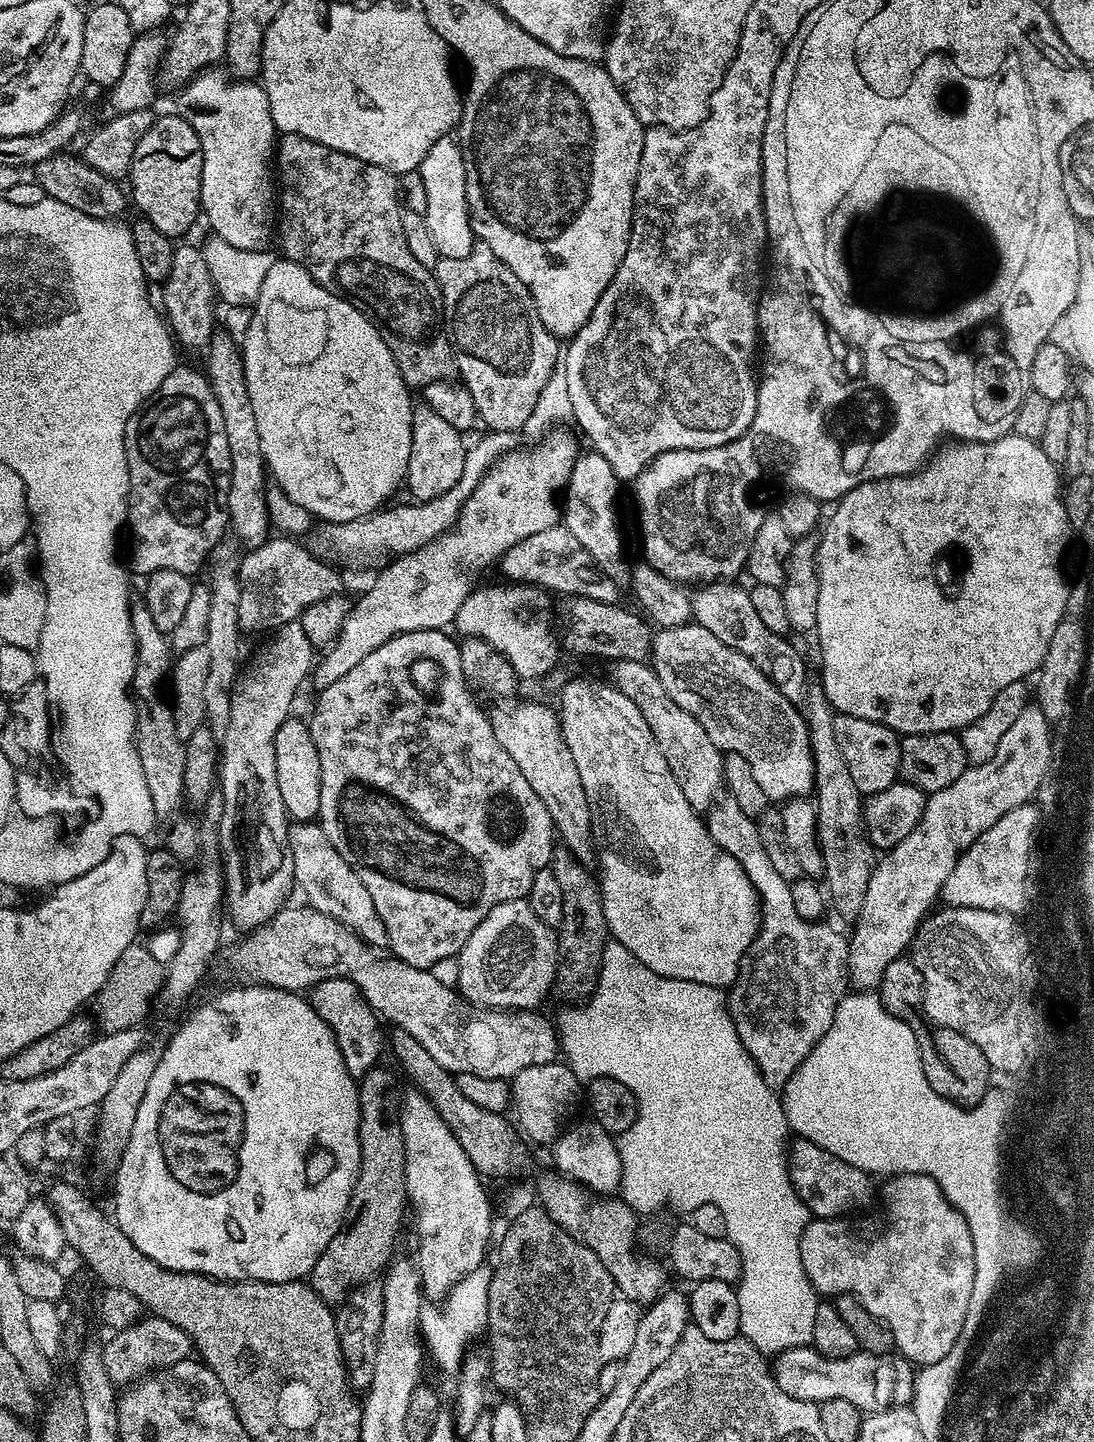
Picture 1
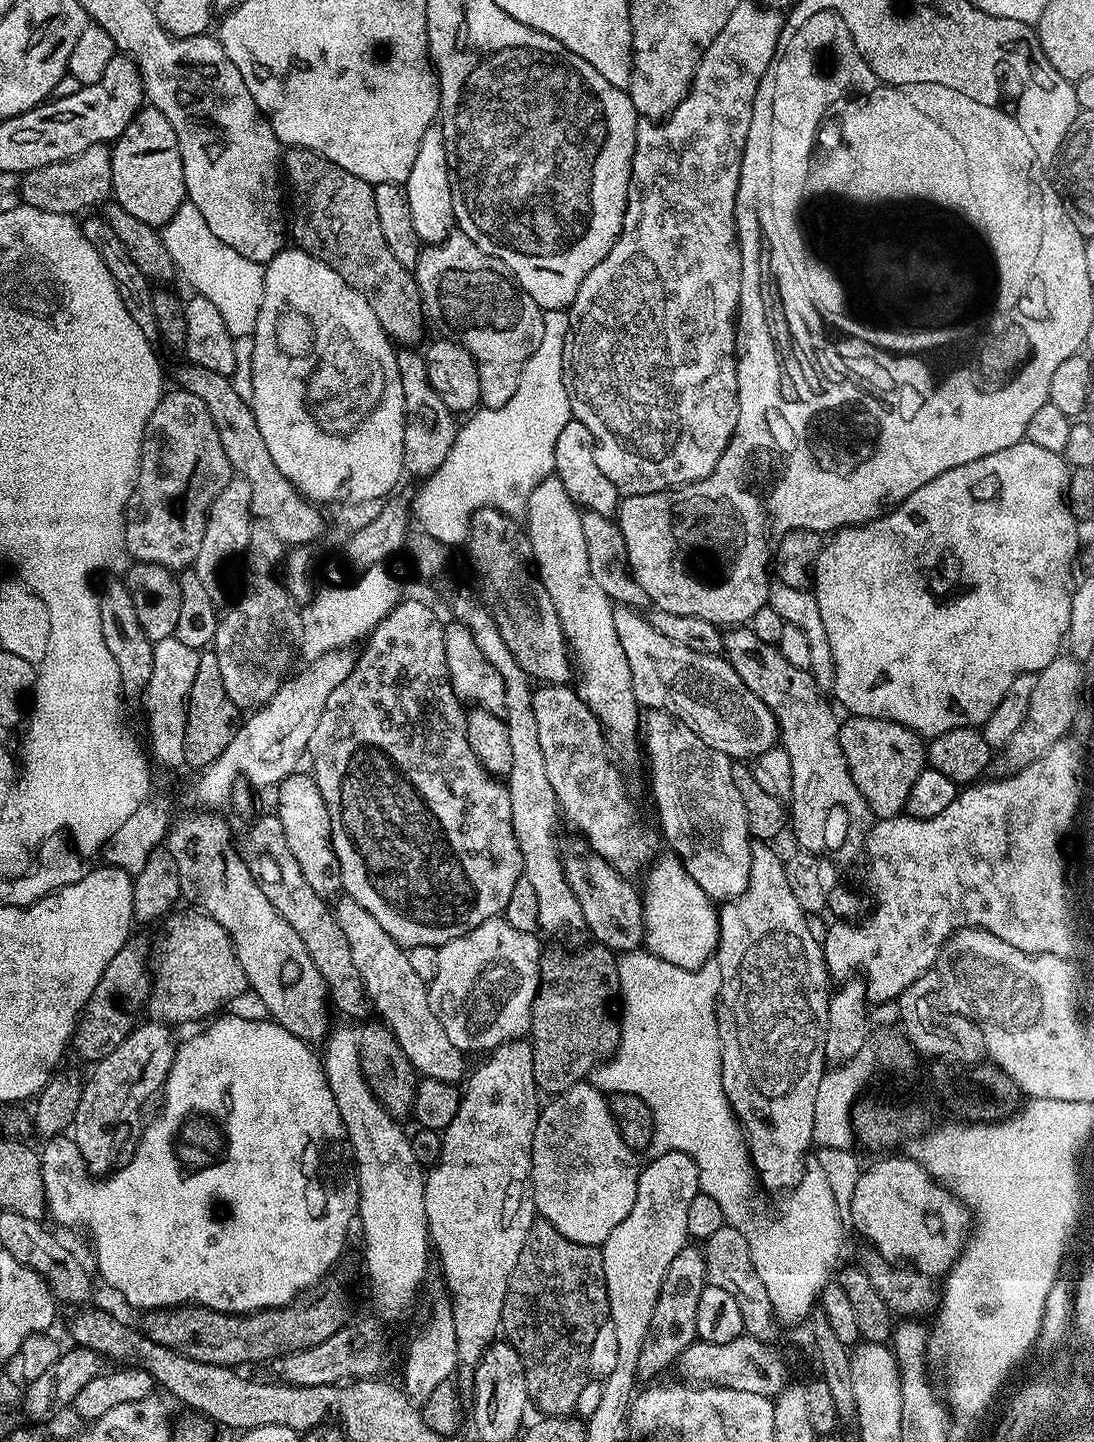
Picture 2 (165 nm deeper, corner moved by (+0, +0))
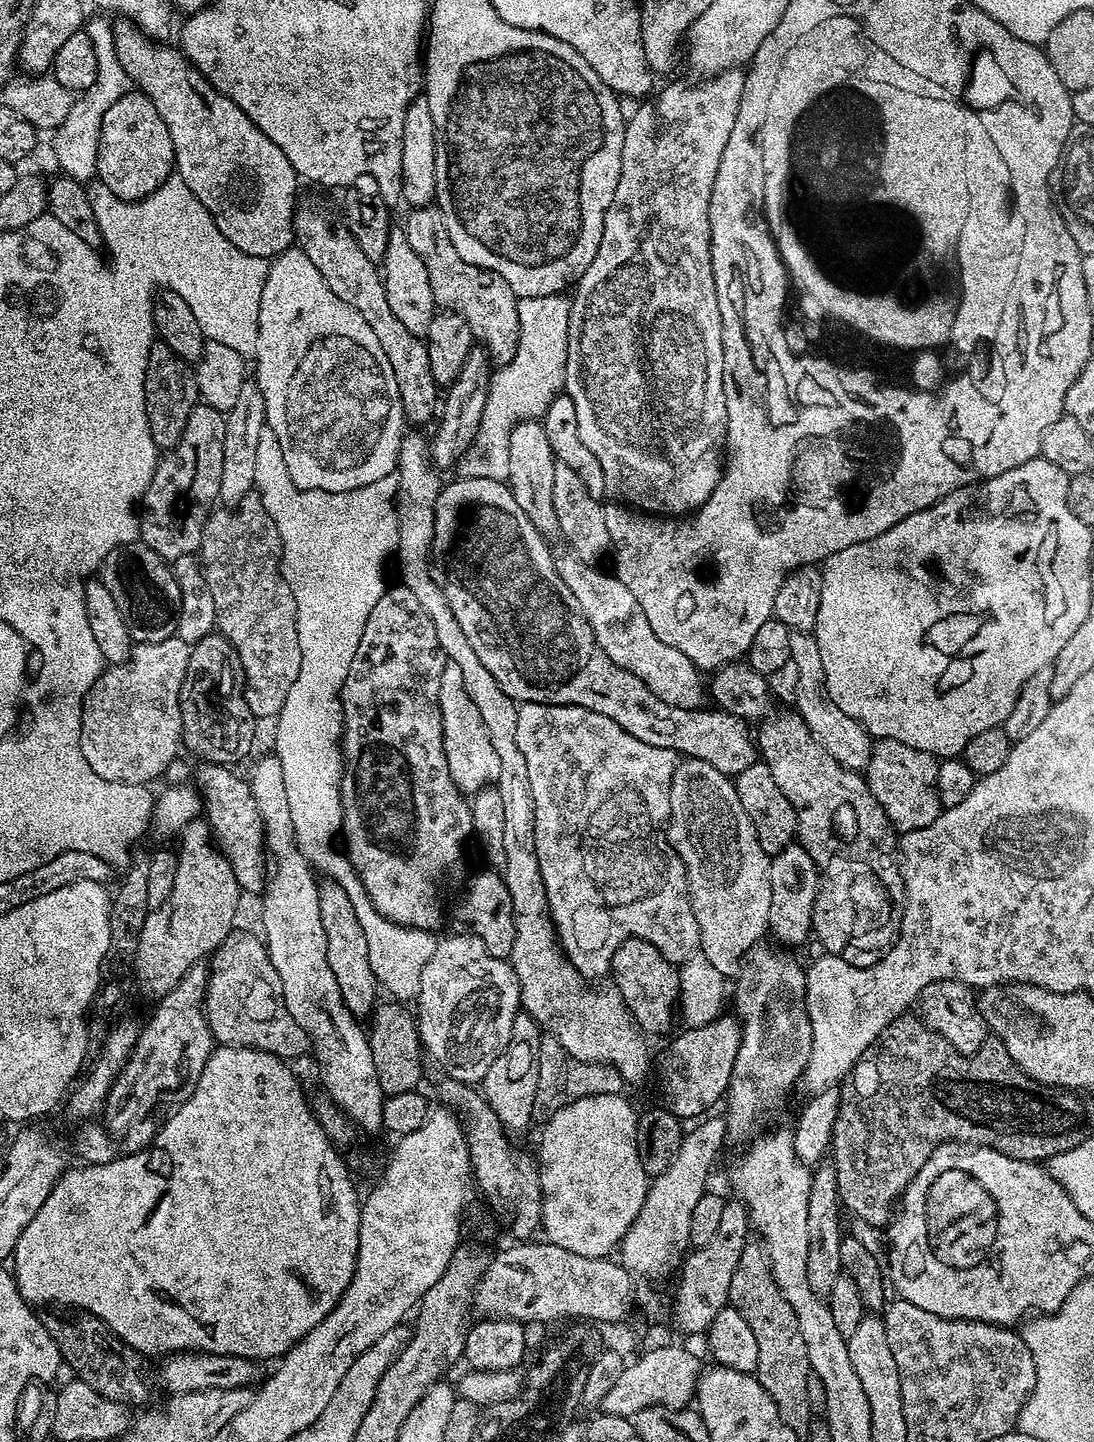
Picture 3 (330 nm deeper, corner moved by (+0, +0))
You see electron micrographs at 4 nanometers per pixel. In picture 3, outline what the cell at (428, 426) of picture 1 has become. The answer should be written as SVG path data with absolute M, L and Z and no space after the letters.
M301 203L292 220L295 247L300 248L302 254L310 258L310 262L314 262L318 274L326 278L326 286L330 286L330 290L334 290L334 294L338 294L342 302L354 306L354 310L358 310L358 314L366 318L366 326L374 330L394 370L394 382L398 382L398 398L402 402L405 421L412 426L431 425L438 412L438 385L434 382L434 374L430 374L427 343L421 337L410 334L406 325L394 315L394 310L390 310L381 269L370 262L370 258L366 258L362 250L358 250L358 242L354 242L347 228L337 221L336 224L326 209L319 208L316 204Z

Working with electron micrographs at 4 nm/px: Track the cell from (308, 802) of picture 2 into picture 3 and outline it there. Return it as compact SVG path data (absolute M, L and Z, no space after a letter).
M329 885L320 889L322 930L326 930L326 962L330 962L330 970L338 982L338 990L342 990L342 1000L348 1009L357 1018L368 1018L378 1003L378 981L370 962L370 950L366 950L366 934L362 926L358 926L358 918L345 892L337 885Z

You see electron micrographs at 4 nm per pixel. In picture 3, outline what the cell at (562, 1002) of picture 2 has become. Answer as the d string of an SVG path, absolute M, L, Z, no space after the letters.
M541 1035L538 1054L538 1090L534 1094L533 1121L549 1120L562 1106L578 1098L598 1094L620 1094L625 1091L624 1079L608 1064L581 1064L566 1054L562 1046L552 1036Z

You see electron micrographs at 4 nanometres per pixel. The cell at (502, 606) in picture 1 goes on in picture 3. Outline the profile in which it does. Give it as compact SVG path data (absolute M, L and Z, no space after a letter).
M447 659L442 670L442 682L438 686L438 706L442 714L442 746L450 778L454 778L457 788L465 794L475 794L479 788L489 787L496 778L498 754L494 754L494 746L490 746L478 706L474 706L474 702L470 702L470 694L466 694L462 670Z

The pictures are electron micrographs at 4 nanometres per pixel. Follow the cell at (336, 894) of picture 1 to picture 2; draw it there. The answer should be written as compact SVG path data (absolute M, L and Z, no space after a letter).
M341 895L336 902L336 921L338 926L342 926L342 934L346 934L350 954L354 957L354 966L358 966L358 974L362 974L368 1002L375 1015L377 1012L380 1015L377 1017L392 1031L394 1038L398 1038L402 1054L410 1058L412 1067L421 1077L459 1085L466 1076L465 1057L457 1048L452 1047L450 1038L446 1038L446 1030L442 1030L442 1022L434 1018L434 1010L430 1010L428 1001L428 985L414 970L414 966L410 966L408 952L396 944L394 938L390 938L390 934L386 934L386 930L378 926L374 914L354 902L352 896Z

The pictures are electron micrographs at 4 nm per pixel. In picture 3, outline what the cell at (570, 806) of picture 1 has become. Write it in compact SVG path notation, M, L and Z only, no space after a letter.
M634 939L624 942L612 956L610 980L645 1033L673 1031L672 1011L675 1013L678 1008L680 973L677 965L671 964L650 942Z

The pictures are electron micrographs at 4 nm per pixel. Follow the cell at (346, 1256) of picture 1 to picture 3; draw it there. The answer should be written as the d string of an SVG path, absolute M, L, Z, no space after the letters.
M380 1002L372 1009L372 1028L370 1024L367 1029L370 1050L374 1054L374 1070L378 1070L378 1082L385 1097L419 1089L420 1075L424 1072L425 1064L422 1059L420 1028L416 1024L413 1009L400 1002L388 1003L392 1004Z

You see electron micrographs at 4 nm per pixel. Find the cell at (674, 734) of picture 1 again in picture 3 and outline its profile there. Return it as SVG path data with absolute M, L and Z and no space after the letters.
M684 758L679 761L674 770L674 778L670 782L670 794L668 795L668 823L666 825L666 835L668 844L678 854L678 858L682 858L682 866L686 870L686 878L688 879L688 897L692 903L694 910L694 918L698 922L698 930L700 931L699 951L708 959L710 966L714 966L714 970L718 970L718 974L722 974L725 978L735 977L740 971L740 965L744 962L744 957L761 943L760 940L769 931L770 925L770 858L766 854L766 850L762 850L762 845L758 843L758 834L754 834L754 822L750 822L750 814L746 814L746 810L742 810L742 802L738 802L738 794L733 777L722 774L722 770L714 770L714 766L710 766L710 762L705 760L694 760Z

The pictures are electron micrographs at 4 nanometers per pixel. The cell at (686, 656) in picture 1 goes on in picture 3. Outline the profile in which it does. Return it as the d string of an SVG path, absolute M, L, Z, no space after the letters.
M565 554L561 560L555 561L558 574L562 582L574 594L578 606L582 606L582 614L590 622L594 630L594 638L602 650L618 666L633 672L662 702L670 702L670 706L679 708L699 709L700 704L706 700L706 688L700 685L701 673L694 667L686 654L680 650L674 650L674 646L666 646L650 630L650 622L646 622L646 614L642 614L642 606L622 586L622 582L611 571L599 572L601 569L594 564L583 564L571 554Z

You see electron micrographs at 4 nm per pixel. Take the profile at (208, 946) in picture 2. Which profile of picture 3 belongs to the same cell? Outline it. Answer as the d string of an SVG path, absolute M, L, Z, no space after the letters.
M233 930L210 957L208 992L204 996L204 1016L217 1045L230 1048L257 1048L292 1062L310 1048L308 1035L290 1018L282 994L282 978L270 962L268 946L259 935Z

